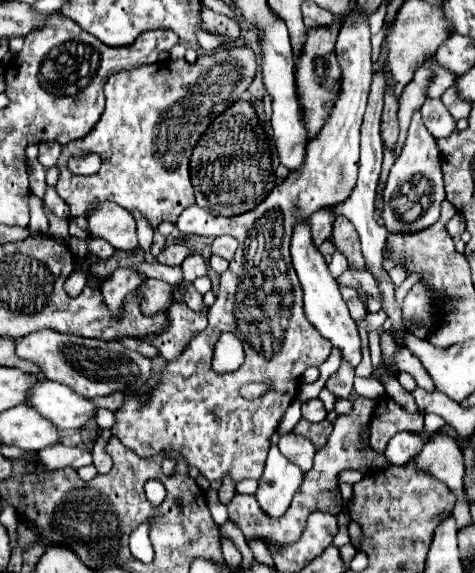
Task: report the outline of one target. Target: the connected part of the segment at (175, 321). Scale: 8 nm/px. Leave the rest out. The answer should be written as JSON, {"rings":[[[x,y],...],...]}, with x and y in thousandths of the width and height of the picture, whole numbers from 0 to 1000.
{"rings":[[[366,524],[366,527],[358,531],[358,538],[349,541],[349,555],[354,555],[354,569],[349,569],[349,572],[354,572],[354,576],[341,576],[341,583],[328,583],[328,586],[312,583],[312,586],[291,590],[291,593],[303,593],[303,597],[328,604],[328,611],[333,611],[333,618],[337,618],[341,625],[366,628],[366,621],[375,621],[375,614],[383,614],[383,607],[400,597],[400,590],[434,572],[434,565],[438,565],[438,555],[434,555],[434,551],[438,551],[438,538],[413,545],[413,541],[396,538],[392,527]]]}

